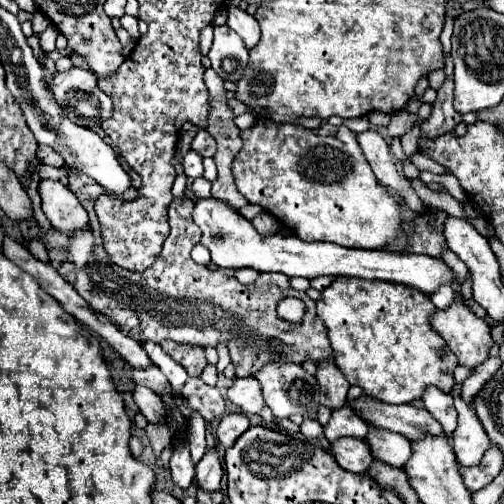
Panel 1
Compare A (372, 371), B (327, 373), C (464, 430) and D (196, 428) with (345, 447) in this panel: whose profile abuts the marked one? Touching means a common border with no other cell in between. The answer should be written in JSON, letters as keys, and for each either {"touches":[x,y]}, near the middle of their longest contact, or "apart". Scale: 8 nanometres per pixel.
{"A":"apart","B":"apart","C":"apart","D":"apart"}

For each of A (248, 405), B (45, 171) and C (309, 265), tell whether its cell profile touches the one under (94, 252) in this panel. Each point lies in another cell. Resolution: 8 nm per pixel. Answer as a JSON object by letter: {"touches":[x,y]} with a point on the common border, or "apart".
{"A":{"touches":[245,376]},"B":{"touches":[66,170]},"C":{"touches":[194,222]}}

